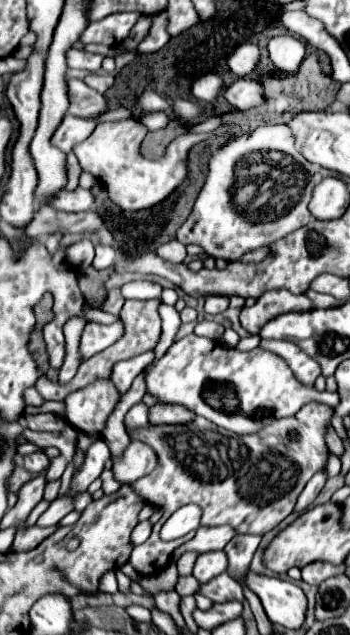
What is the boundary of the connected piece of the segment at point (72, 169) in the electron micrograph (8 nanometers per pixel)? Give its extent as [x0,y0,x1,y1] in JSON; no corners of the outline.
[66,153,82,189]

